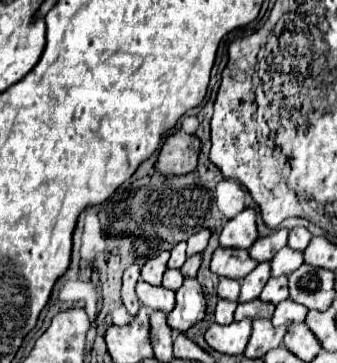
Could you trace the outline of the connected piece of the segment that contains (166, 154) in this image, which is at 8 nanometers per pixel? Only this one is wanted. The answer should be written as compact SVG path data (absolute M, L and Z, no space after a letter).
M184 131L172 133L160 149L156 167L162 175L184 175L196 169L200 155L200 139Z

